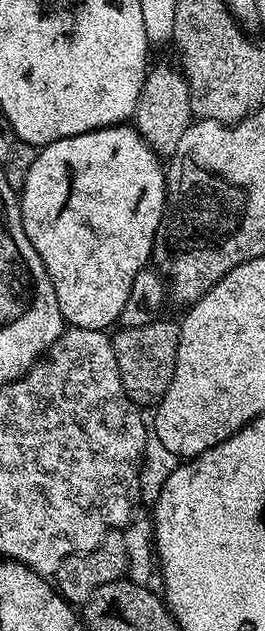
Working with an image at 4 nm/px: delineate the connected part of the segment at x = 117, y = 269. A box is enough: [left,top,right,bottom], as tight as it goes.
[19,125,166,331]

